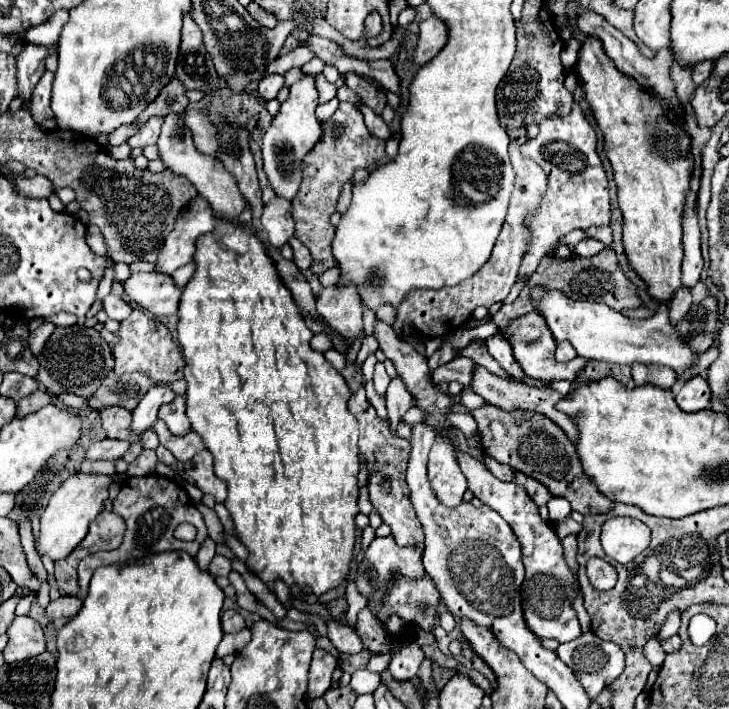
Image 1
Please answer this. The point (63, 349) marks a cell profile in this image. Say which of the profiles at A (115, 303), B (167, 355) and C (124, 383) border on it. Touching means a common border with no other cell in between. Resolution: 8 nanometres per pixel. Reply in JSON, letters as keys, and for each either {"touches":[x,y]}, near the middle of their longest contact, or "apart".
{"A":"apart","B":{"touches":[113,357]},"C":{"touches":[99,384]}}

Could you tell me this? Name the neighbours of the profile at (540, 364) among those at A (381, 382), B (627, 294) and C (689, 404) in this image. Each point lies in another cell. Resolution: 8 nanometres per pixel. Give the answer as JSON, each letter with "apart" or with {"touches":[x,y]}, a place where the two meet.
{"A":"apart","B":{"touches":[510,321]},"C":"apart"}

